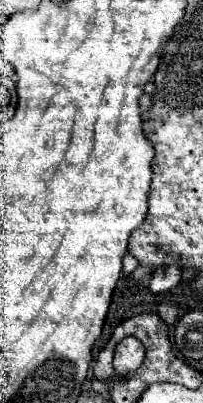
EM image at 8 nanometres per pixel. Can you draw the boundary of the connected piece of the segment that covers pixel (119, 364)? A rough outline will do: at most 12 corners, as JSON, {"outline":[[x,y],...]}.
{"outline":[[125,337],[115,349],[119,375],[135,371],[145,357],[143,343]]}

